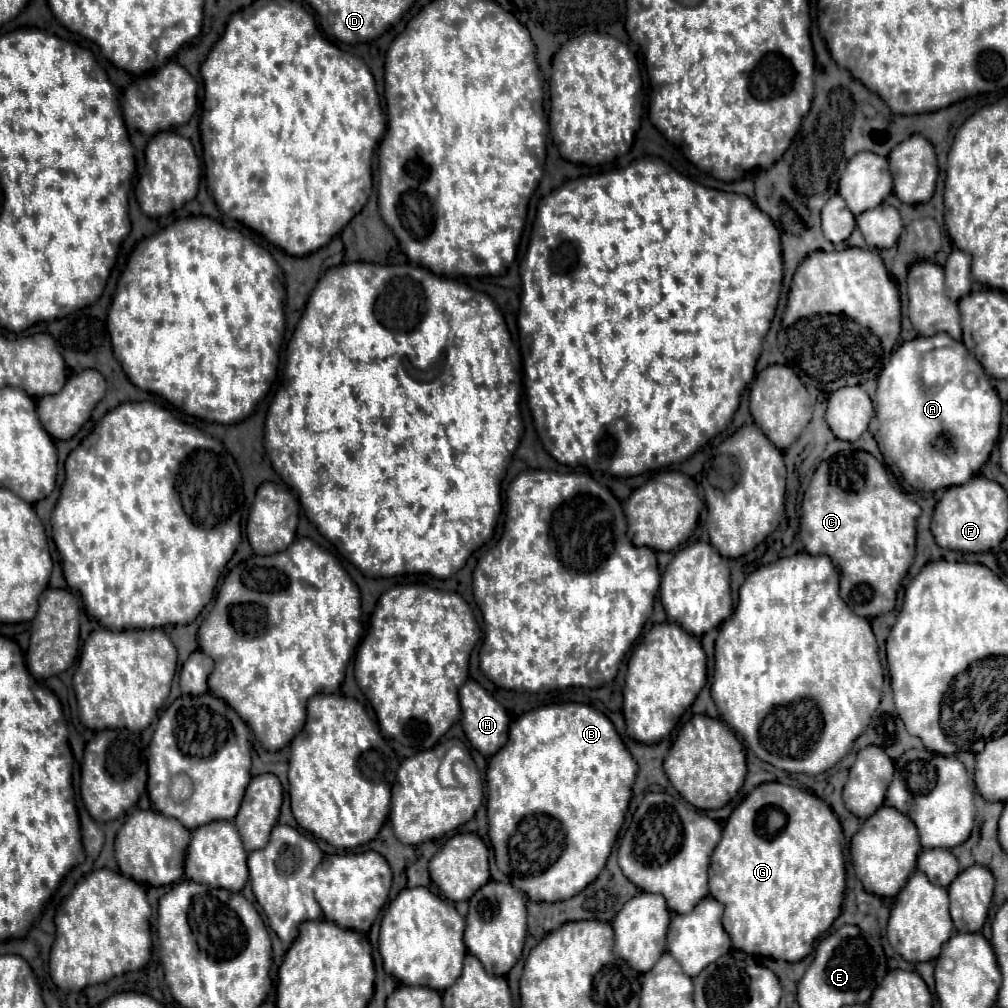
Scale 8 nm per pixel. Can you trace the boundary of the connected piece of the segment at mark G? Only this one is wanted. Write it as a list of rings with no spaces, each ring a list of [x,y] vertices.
[[[768,782],[754,788],[725,821],[722,840],[716,846],[708,868],[710,894],[724,904],[722,926],[728,932],[732,946],[746,954],[786,962],[806,958],[816,940],[832,926],[842,910],[846,890],[842,842],[844,834],[836,814],[812,792],[780,782]]]

